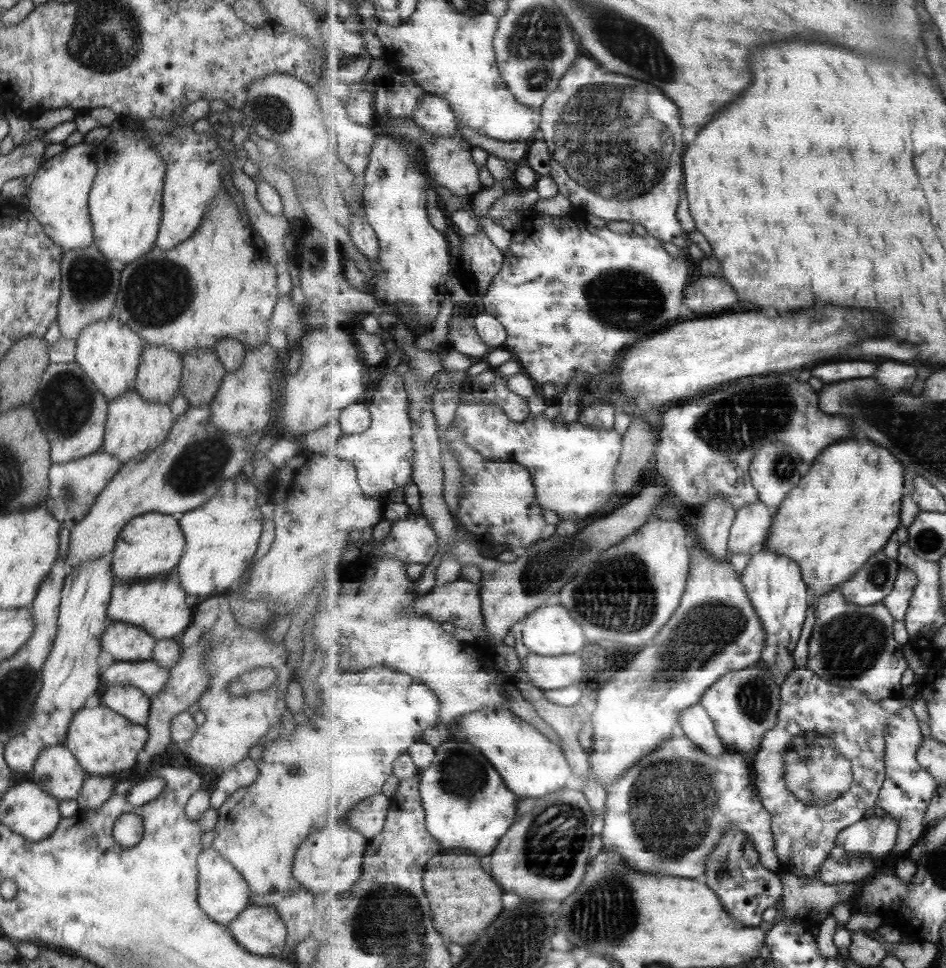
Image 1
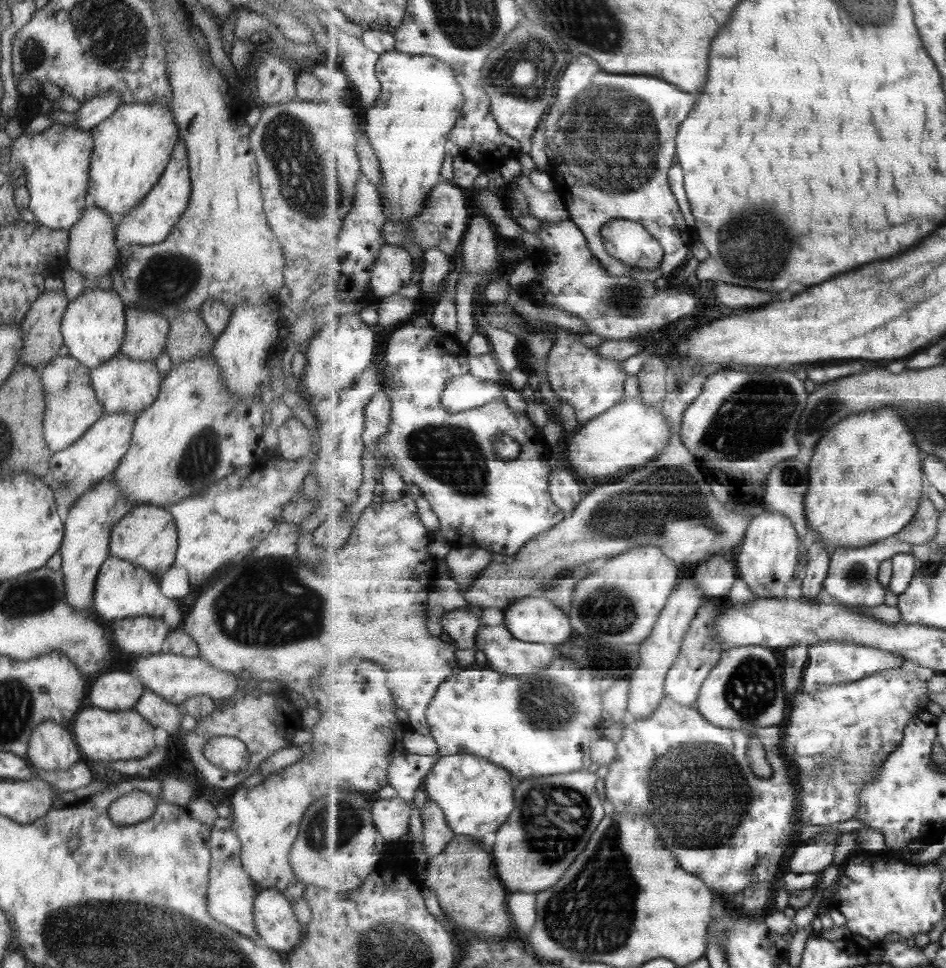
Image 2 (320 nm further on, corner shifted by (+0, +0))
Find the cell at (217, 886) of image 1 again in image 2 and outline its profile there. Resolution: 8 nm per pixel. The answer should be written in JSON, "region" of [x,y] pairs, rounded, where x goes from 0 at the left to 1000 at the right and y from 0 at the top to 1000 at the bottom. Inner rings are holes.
{"region":[[[222,855],[220,874],[222,877],[222,894],[220,897],[220,914],[218,919],[219,944],[232,952],[252,963],[255,967],[275,974],[276,969],[267,956],[266,939],[272,915],[261,905],[254,892],[254,871],[247,860],[242,856]]]}

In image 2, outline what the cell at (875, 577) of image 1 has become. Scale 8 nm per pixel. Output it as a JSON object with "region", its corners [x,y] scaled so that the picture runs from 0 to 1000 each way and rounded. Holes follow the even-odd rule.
{"region":[[[947,554],[932,556],[919,564],[887,565],[878,569],[877,591],[871,599],[871,615],[876,614],[896,626],[931,626],[936,624],[938,608],[929,601],[928,595],[936,579],[946,572],[963,572],[961,561],[948,558]]]}

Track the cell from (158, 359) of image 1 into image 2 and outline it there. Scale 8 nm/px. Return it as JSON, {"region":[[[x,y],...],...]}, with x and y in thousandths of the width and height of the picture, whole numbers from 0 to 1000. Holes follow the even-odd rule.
{"region":[[[132,318],[132,345],[127,353],[129,367],[138,372],[164,374],[174,362],[179,337],[177,331],[153,318]]]}

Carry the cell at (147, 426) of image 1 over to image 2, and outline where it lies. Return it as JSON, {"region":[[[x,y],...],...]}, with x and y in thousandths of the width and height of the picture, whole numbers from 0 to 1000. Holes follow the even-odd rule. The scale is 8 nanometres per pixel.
{"region":[[[127,364],[119,366],[119,370],[111,372],[109,376],[96,380],[93,385],[96,401],[113,428],[141,427],[141,432],[143,432],[154,419],[160,417],[168,405],[170,388],[163,378],[163,374],[138,372]]]}

